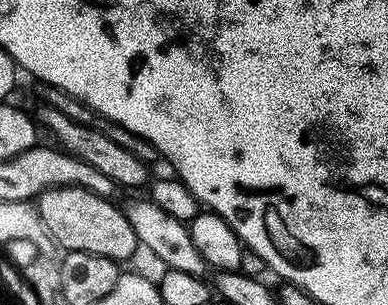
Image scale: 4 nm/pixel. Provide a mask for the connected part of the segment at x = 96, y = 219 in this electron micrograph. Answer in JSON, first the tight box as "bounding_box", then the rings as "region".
{"bounding_box":[35,187,137,263],"region":[[[62,187],[46,189],[36,198],[35,208],[45,224],[45,230],[53,236],[53,242],[60,245],[62,250],[71,253],[90,253],[103,255],[118,263],[130,260],[136,251],[137,236],[131,231],[131,223],[127,223],[124,212],[113,206],[114,202],[108,197],[101,197],[86,189]]]}

